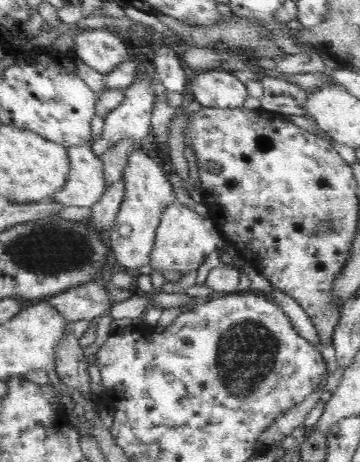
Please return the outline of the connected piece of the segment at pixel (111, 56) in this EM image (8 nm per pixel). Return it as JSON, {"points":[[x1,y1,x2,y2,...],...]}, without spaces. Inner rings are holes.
{"points":[[112,28,88,29,73,35,73,52,102,74,128,60,124,41]]}

